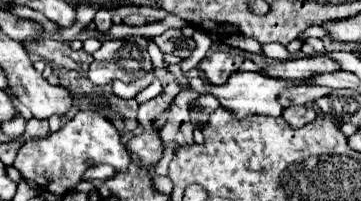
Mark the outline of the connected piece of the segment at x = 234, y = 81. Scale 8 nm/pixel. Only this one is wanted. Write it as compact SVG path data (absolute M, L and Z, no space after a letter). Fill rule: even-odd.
M238 71L234 73L224 85L212 85L206 79L194 77L190 79L190 87L198 93L198 95L214 95L220 101L220 107L224 107L226 111L234 113L234 117L238 121L250 117L250 115L270 115L270 117L280 117L282 115L282 107L278 103L278 93L286 87L292 87L294 83L288 79L274 79L274 77L264 77L260 73L246 73L246 71Z

